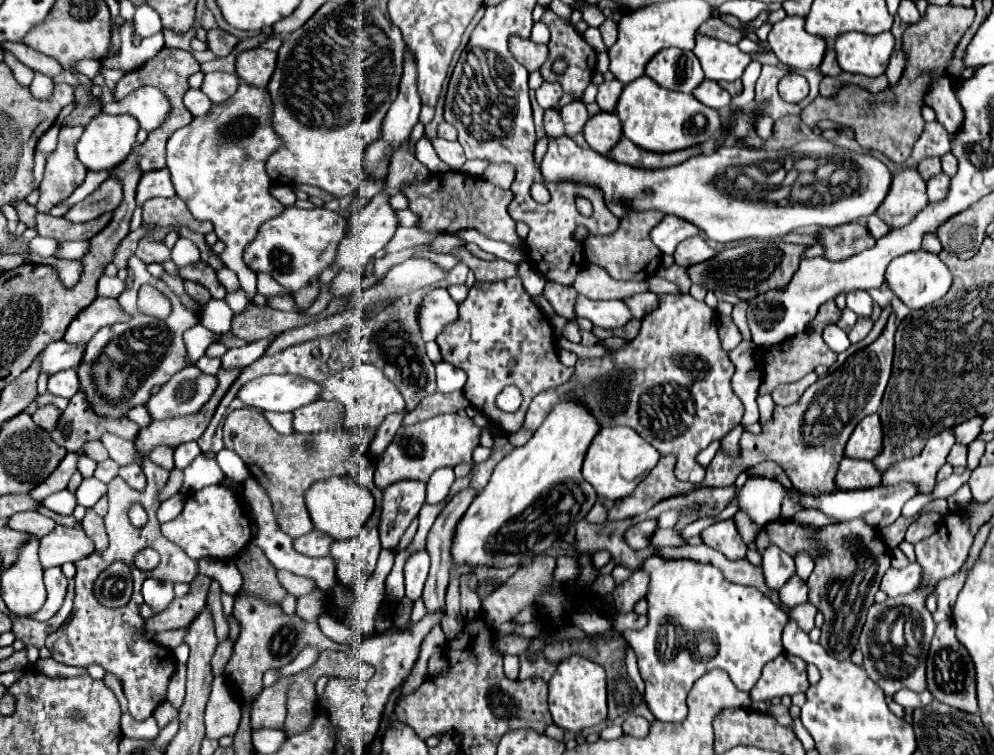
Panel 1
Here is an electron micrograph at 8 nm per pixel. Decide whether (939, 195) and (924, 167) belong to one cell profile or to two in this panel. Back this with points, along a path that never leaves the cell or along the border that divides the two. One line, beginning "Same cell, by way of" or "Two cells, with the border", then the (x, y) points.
Two cells, with the border (927, 183), (930, 181), (930, 178), (938, 176), (938, 174), (941, 174), (943, 171)

